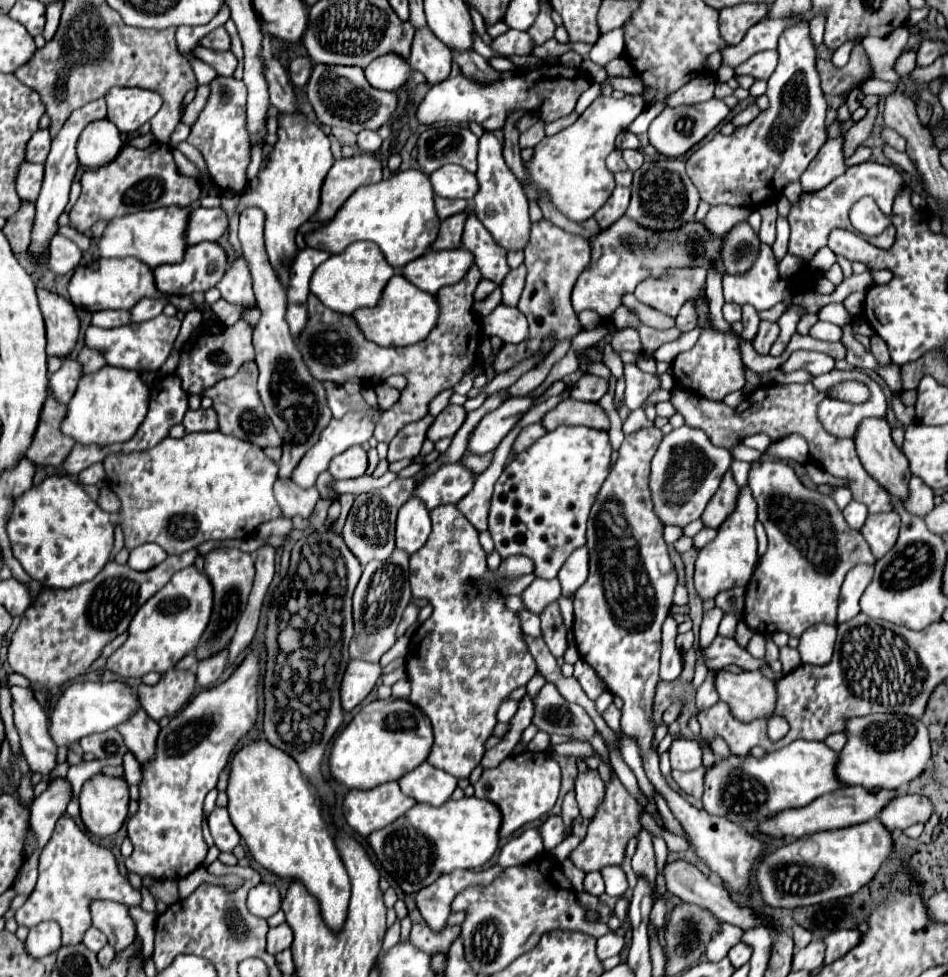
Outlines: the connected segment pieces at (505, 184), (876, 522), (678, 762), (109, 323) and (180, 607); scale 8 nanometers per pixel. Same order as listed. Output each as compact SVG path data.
M483 133L479 139L479 169L477 169L477 179L479 179L479 191L473 197L473 205L477 211L477 217L483 221L483 225L491 231L495 241L505 247L507 251L513 249L525 249L529 241L529 203L523 191L521 181L511 173L503 159L503 145L493 133Z
M895 511L873 513L867 517L861 533L869 543L875 559L881 559L887 551L891 551L899 535L899 525L901 525L901 519L897 517Z
M675 739L669 747L671 767L679 771L691 771L701 767L701 749L693 739Z
M97 311L91 323L101 329L115 329L129 323L129 311Z
M195 565L177 571L171 581L135 613L129 625L129 639L107 659L107 669L123 679L143 677L149 671L167 673L197 647L211 611L213 587L209 585L209 577L197 571Z

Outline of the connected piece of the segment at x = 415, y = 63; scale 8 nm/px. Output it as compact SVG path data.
M421 27L415 29L409 63L413 69L419 69L427 77L429 85L435 85L449 77L451 51L441 41L437 41L429 27Z

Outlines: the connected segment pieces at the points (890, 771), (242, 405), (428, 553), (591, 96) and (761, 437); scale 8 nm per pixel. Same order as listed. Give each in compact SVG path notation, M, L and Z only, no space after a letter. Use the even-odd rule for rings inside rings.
M873 713L869 717L851 717L845 721L845 735L847 743L837 757L837 779L845 785L861 785L865 789L897 789L901 783L909 783L919 777L929 759L931 759L931 745L927 727L913 717L905 717L901 713Z
M247 363L241 367L241 373L237 373L231 379L219 381L215 387L207 389L203 395L209 395L213 399L213 409L217 409L217 413L219 413L219 431L221 433L245 439L259 447L279 447L283 441L281 441L279 433L275 431L271 419L265 415L265 409L261 405L255 385L257 385L257 365Z
M441 505L433 509L431 521L433 531L427 543L411 555L413 597L429 599L433 605L433 615L411 637L407 655L407 675L411 679L409 701L427 713L435 731L435 741L427 763L451 773L457 779L463 779L469 777L485 753L483 743L491 737L493 727L497 725L495 713L499 705L513 689L527 685L537 671L537 665L523 643L517 613L505 607L507 595L495 589L495 585L479 585L481 577L487 573L487 559L479 545L479 531L463 517L463 513L459 513L455 505ZM437 685L449 685L445 695L437 695Z
M599 83L591 85L591 87L583 93L583 99L579 99L579 101L577 101L577 103L579 103L579 107L577 107L575 111L577 111L577 113L583 113L583 111L585 111L585 109L587 109L587 107L589 107L589 105L599 97L599 95L601 95L601 87L599 87ZM581 105L583 105L583 107L581 107Z
M755 433L753 437L745 437L743 443L745 443L747 447L753 447L753 449L761 451L761 453L765 455L765 451L769 449L769 445L773 445L773 439L771 439L771 437L765 437L765 433Z

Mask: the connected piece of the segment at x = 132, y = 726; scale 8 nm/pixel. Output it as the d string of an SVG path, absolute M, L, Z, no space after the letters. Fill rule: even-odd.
M143 709L133 715L127 723L119 725L119 733L125 739L127 749L135 755L135 759L145 765L155 757L155 743L159 733L159 723L153 721Z

